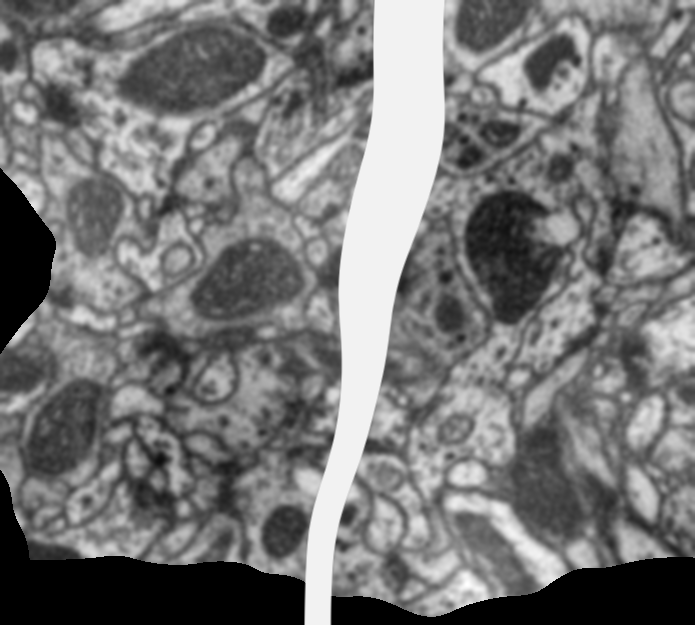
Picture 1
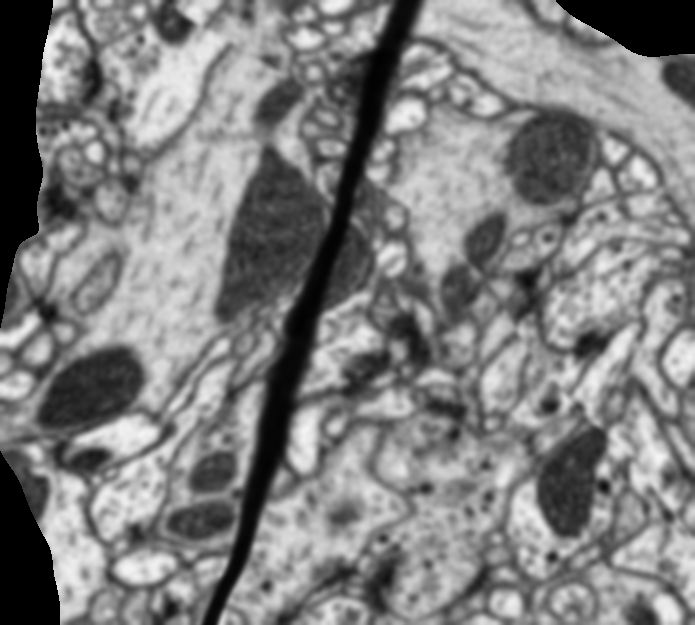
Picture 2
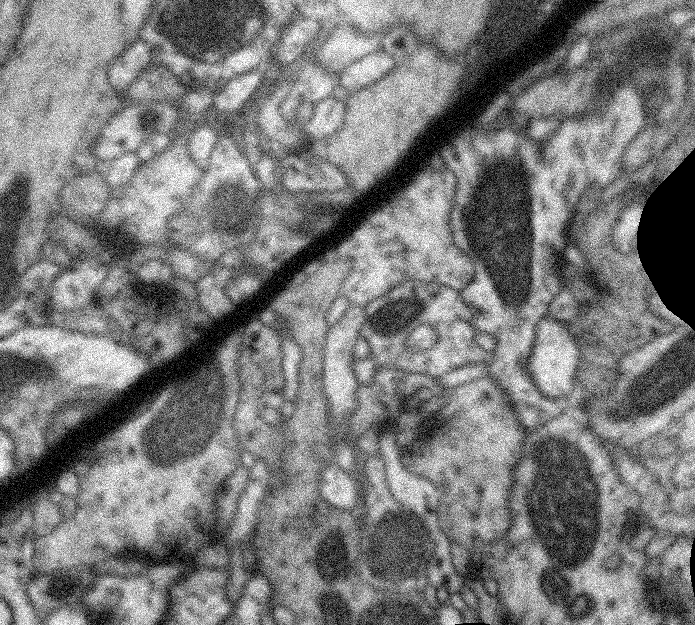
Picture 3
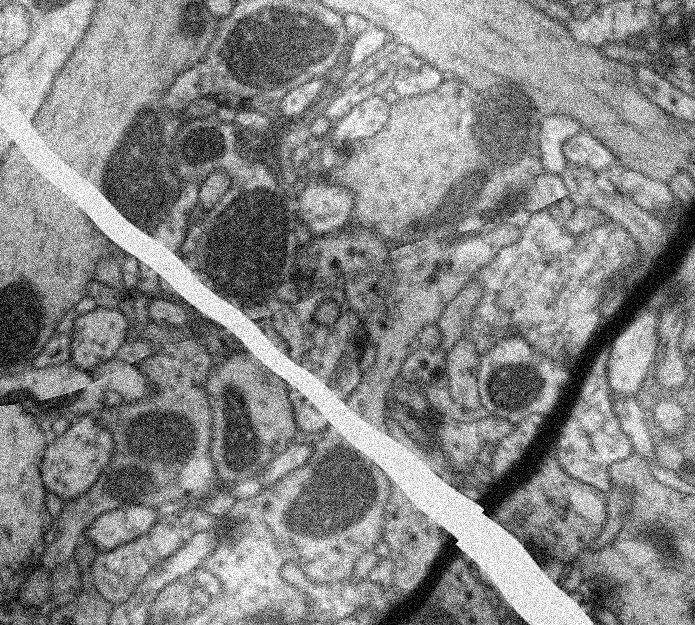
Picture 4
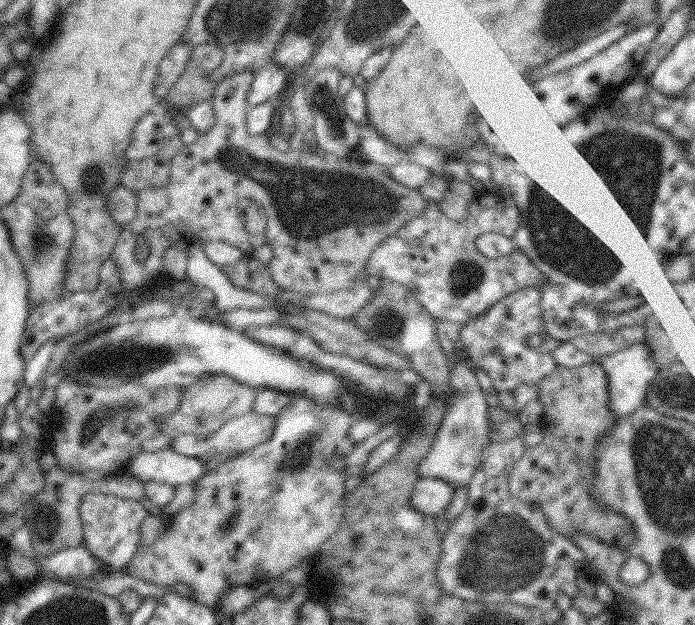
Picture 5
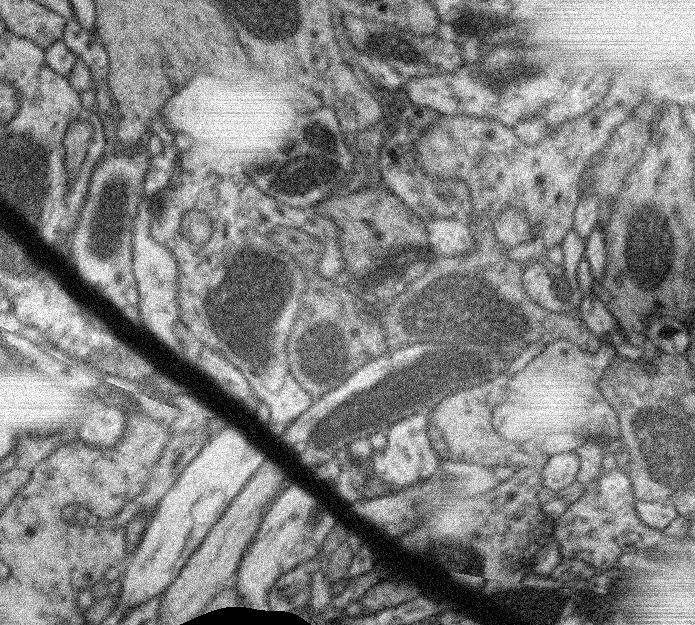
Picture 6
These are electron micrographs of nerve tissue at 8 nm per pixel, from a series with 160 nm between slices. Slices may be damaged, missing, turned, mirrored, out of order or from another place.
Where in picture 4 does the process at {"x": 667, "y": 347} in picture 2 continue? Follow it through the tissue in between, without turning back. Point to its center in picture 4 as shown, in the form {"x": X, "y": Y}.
{"x": 632, "y": 351}

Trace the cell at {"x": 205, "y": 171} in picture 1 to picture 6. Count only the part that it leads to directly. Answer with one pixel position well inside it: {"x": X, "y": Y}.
{"x": 510, "y": 229}

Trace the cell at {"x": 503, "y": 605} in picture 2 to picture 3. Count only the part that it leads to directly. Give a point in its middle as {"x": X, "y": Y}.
{"x": 339, "y": 489}

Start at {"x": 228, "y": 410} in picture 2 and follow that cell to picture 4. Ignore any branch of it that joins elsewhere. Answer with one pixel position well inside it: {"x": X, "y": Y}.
{"x": 161, "y": 445}

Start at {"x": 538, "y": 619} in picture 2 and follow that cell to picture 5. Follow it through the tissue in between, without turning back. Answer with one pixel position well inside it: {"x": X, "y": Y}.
{"x": 574, "y": 401}

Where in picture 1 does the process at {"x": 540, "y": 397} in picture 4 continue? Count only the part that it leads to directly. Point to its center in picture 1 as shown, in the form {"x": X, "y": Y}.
{"x": 566, "y": 323}

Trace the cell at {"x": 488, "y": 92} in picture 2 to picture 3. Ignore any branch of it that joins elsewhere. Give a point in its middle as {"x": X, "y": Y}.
{"x": 366, "y": 71}

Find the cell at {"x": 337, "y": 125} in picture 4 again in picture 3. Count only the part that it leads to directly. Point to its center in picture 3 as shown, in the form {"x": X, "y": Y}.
{"x": 327, "y": 116}

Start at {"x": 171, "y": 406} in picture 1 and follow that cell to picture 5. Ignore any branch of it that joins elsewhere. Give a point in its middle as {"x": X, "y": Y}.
{"x": 206, "y": 406}

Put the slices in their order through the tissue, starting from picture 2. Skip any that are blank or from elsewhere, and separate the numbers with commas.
2, 4, 3, 5, 6, 1

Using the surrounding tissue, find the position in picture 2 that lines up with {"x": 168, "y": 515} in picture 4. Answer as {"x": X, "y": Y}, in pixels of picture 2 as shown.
{"x": 217, "y": 550}

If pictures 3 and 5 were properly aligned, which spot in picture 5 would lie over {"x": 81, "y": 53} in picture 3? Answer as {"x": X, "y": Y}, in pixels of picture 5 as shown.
{"x": 132, "y": 67}

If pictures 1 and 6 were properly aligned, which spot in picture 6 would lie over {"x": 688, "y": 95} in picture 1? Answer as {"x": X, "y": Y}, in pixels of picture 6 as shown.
{"x": 87, "y": 129}

